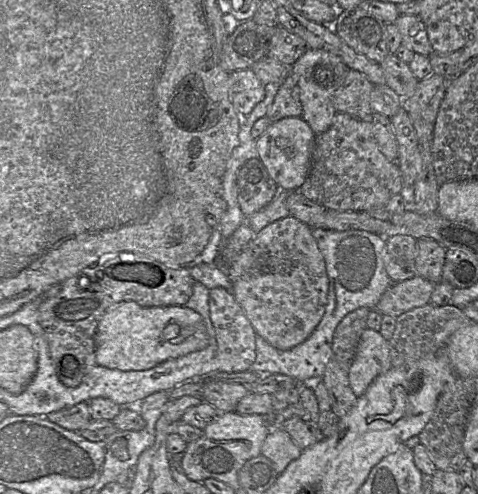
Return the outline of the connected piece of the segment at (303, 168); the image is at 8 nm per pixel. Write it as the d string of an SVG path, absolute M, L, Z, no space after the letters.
M286 117L276 121L256 139L260 160L281 190L294 191L306 181L313 159L316 135L302 117Z

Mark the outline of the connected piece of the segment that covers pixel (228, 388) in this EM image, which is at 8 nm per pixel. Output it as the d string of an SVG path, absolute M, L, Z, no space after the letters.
M213 381L203 384L204 401L214 406L219 412L234 412L238 402L250 393L241 383Z

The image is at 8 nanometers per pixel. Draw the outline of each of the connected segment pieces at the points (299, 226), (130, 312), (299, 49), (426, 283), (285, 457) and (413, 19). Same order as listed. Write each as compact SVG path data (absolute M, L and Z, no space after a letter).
M291 215L256 233L249 246L253 251L254 267L234 279L233 294L259 336L279 350L290 350L310 337L326 311L329 278L323 254L312 229Z
M133 301L112 305L99 322L95 359L99 366L143 371L208 346L210 338L202 316L186 306L143 307Z
M276 25L269 44L269 57L291 66L308 50L308 45L300 36L280 25Z
M420 276L395 282L382 294L375 309L382 315L397 318L407 311L429 304L436 284Z
M274 426L271 429L261 447L261 454L273 462L274 467L279 475L293 460L300 457L302 451L303 450L295 444L290 435L281 426Z
M400 14L393 22L402 36L402 43L415 53L429 57L433 53L424 22L419 16Z

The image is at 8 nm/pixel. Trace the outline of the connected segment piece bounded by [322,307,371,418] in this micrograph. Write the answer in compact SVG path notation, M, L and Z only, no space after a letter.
M361 307L349 313L337 326L334 333L332 355L322 381L327 387L332 403L332 411L339 418L347 415L358 399L350 386L349 371L354 361L362 333L367 329L367 318L370 311L371 309L368 307Z

